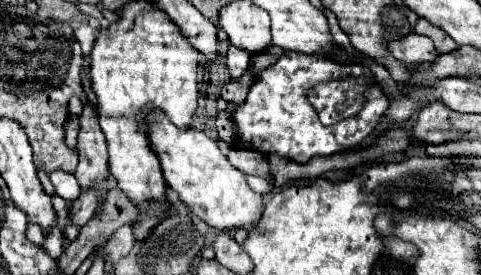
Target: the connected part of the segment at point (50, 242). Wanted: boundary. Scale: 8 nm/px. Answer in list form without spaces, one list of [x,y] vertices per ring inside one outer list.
[[[55,226],[53,228],[53,236],[47,236],[47,240],[41,244],[41,250],[47,252],[51,258],[61,256],[63,244],[61,244],[61,230],[59,230],[59,226]]]

